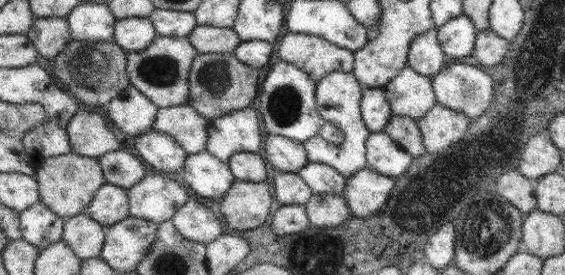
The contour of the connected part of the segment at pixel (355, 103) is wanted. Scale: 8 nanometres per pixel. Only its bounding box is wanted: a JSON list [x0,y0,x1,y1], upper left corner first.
[305,71,373,179]

